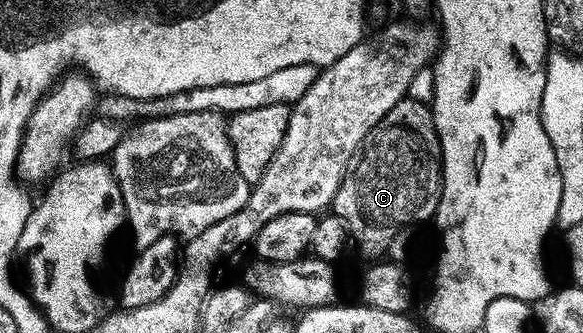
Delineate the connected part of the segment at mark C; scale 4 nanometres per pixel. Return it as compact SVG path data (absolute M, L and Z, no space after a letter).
M409 96L400 99L396 108L380 120L375 130L370 131L348 164L340 188L332 203L332 213L340 216L348 228L353 245L366 260L378 260L389 251L392 240L400 231L417 227L417 222L426 222L438 213L438 201L442 195L442 145L438 130L434 127L434 112L427 103L418 102Z

